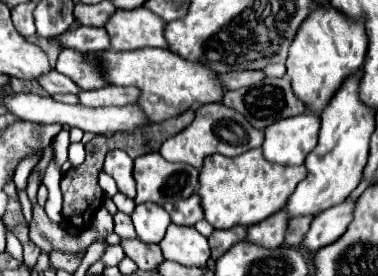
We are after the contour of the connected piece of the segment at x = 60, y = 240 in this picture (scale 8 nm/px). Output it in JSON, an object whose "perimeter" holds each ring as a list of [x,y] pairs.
{"perimeter":[[[34,206],[34,216],[32,222],[28,224],[30,228],[30,240],[44,252],[52,254],[54,250],[62,250],[66,254],[78,256],[88,250],[88,244],[80,236],[72,236],[66,226],[52,222],[42,206]]]}

